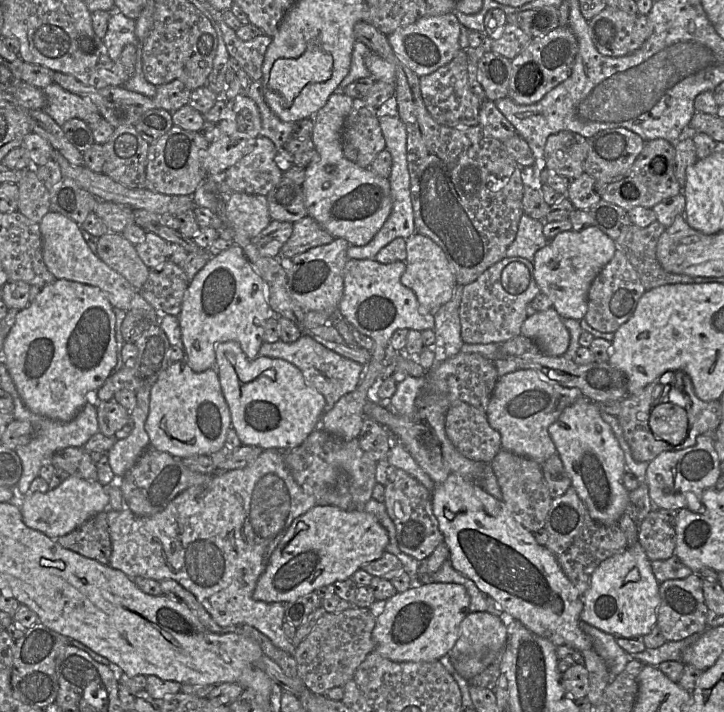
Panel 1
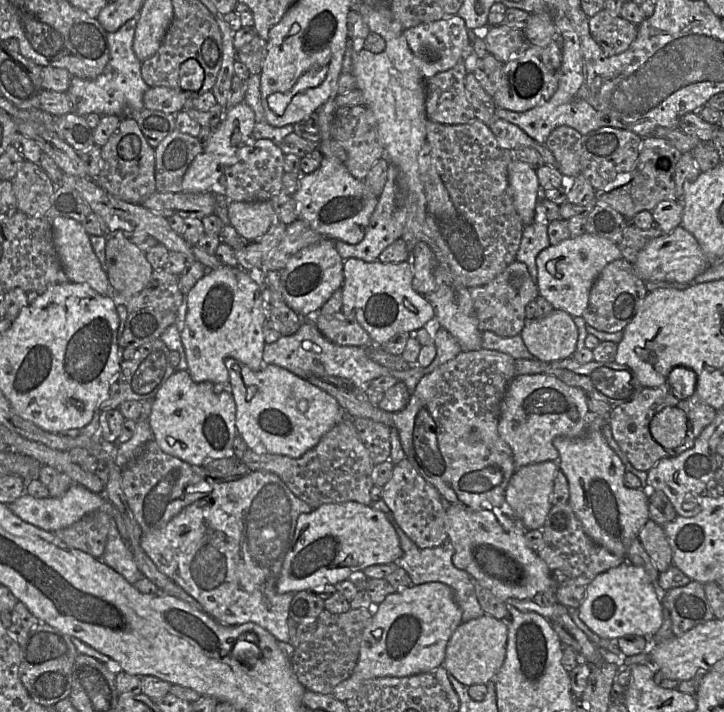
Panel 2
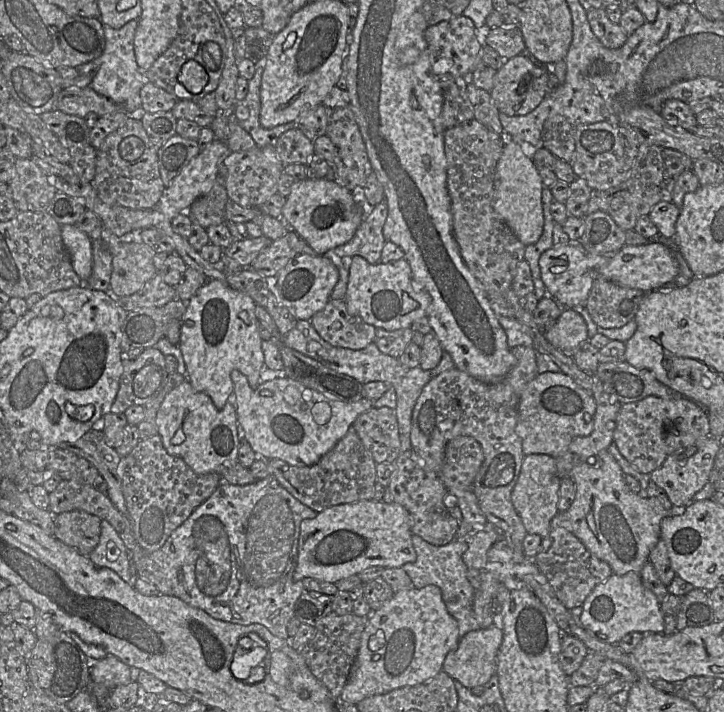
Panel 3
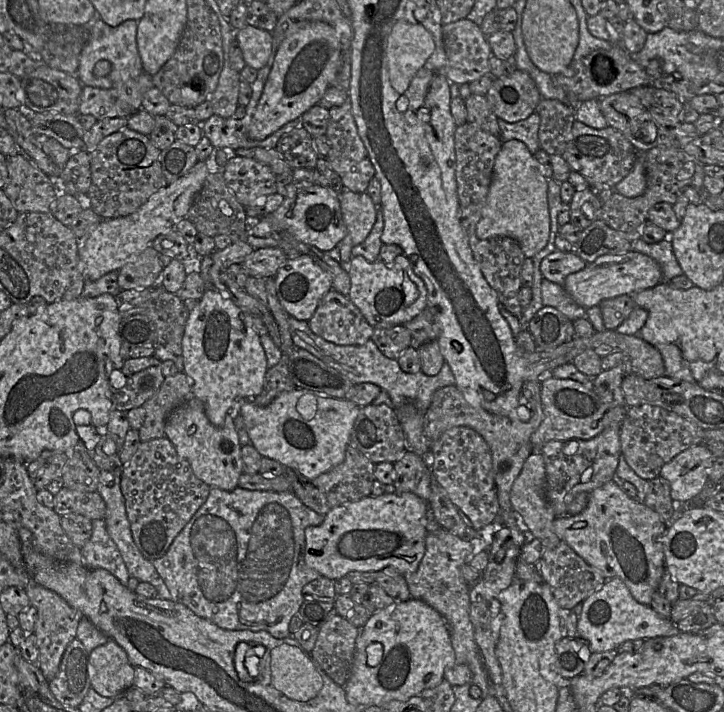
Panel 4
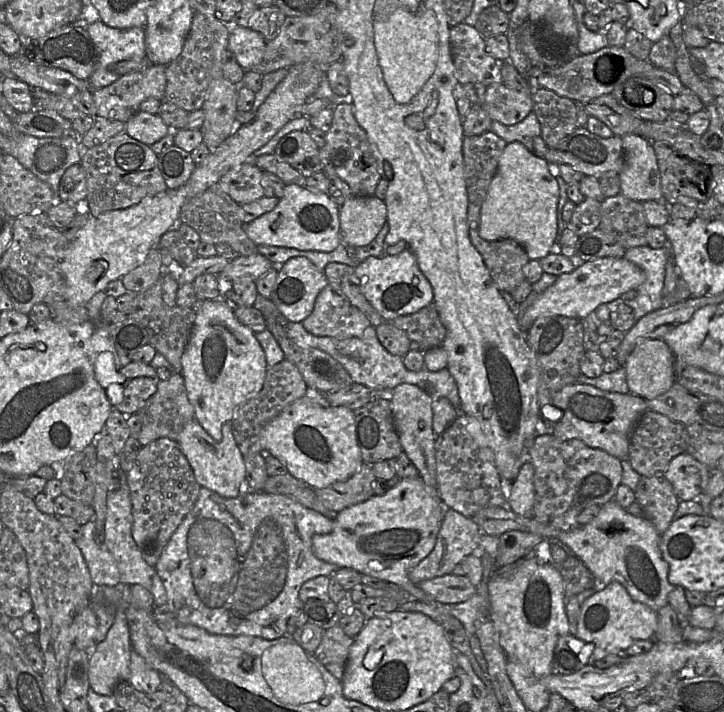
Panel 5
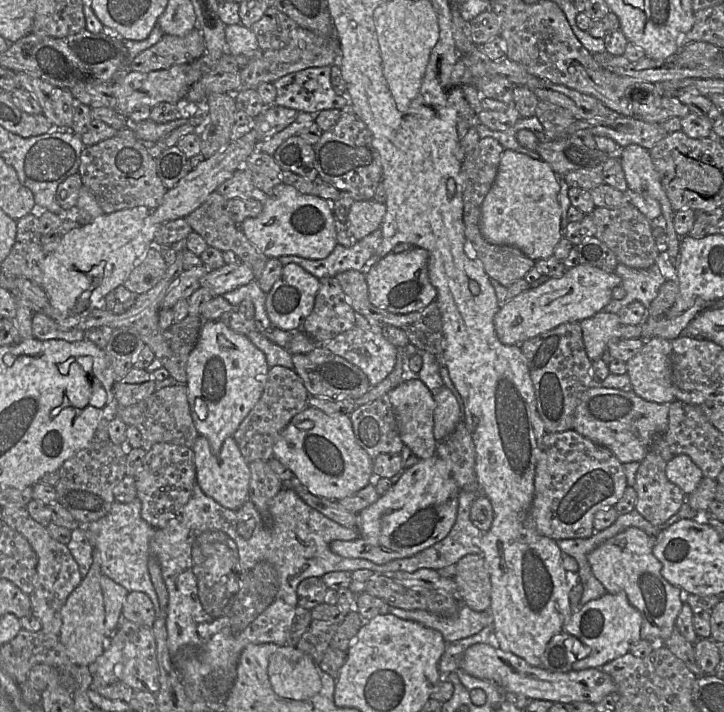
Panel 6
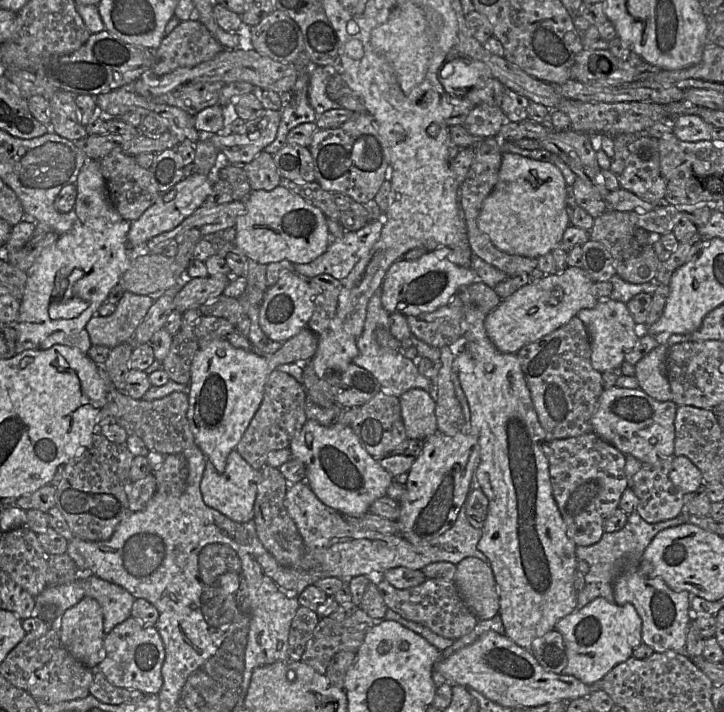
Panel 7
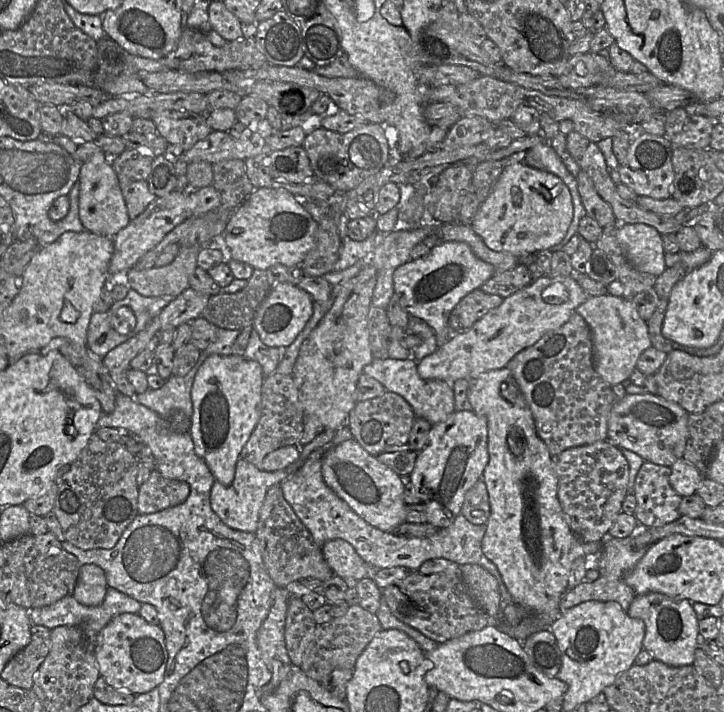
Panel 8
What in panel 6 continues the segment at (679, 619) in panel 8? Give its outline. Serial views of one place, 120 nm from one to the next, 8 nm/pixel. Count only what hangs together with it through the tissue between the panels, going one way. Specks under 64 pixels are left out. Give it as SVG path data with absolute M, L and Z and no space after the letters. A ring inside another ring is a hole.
M629 527L590 552L588 561L608 593L624 591L630 603L641 613L641 638L663 644L675 629L684 592L662 576L662 564L653 554L654 545L655 537L639 528Z

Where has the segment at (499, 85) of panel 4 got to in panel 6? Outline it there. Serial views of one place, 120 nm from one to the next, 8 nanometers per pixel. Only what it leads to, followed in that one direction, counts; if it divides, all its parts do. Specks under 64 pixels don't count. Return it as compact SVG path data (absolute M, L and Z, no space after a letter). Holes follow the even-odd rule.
M482 97L479 123L493 131L506 131L521 119L515 103L507 104L492 98Z

